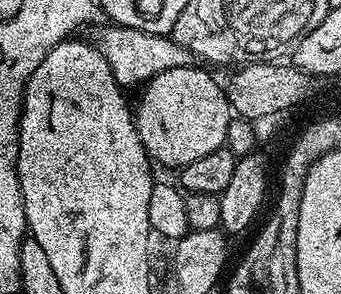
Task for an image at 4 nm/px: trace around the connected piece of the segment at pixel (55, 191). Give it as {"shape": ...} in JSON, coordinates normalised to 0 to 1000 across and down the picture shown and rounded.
{"shape":[[[223,133],[182,136],[141,177],[135,201],[111,214],[100,255],[88,255],[82,293],[70,303],[70,354],[59,391],[59,520],[47,531],[47,592],[59,602],[59,646],[70,667],[70,728],[82,748],[79,789],[91,816],[106,820],[111,840],[123,840],[123,854],[135,854],[135,881],[223,874],[223,888],[258,888],[258,874],[282,874],[282,888],[340,888],[340,901],[387,901],[387,929],[399,929],[411,901],[440,901],[434,721],[440,718],[440,650],[452,626],[449,565],[399,446],[390,381],[381,364],[375,371],[352,323],[358,293],[340,279],[323,214],[311,214],[311,201],[279,150],[258,143],[255,153],[246,139],[211,136]]]}

